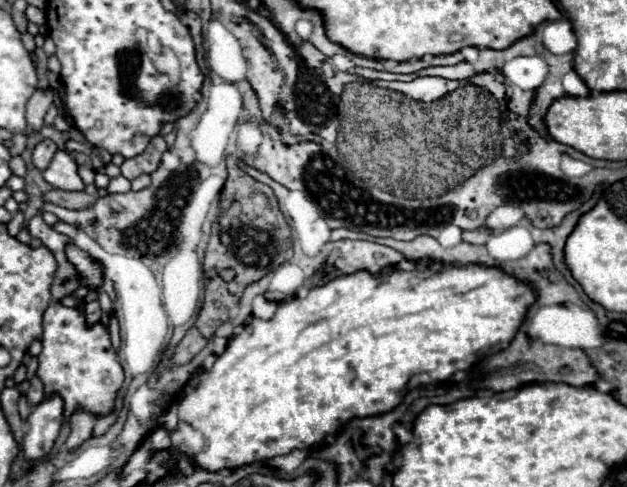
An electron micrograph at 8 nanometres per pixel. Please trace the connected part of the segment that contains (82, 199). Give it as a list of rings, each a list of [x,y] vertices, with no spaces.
[[[50,190],[42,196],[46,202],[58,204],[62,208],[86,208],[86,204],[94,204],[94,196],[86,192],[66,192],[66,190]]]

